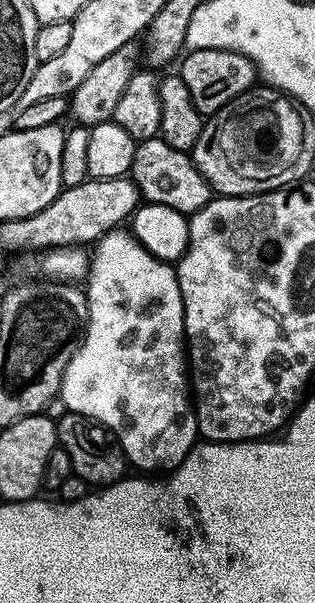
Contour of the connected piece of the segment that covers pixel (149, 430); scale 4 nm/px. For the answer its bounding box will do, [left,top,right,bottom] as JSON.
[59,227,197,471]

